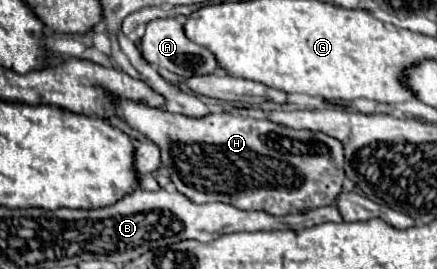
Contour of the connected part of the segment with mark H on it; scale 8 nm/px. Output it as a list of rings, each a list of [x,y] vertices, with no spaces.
[[[118,100],[116,112],[124,120],[156,142],[162,150],[162,166],[172,168],[172,182],[192,202],[224,202],[248,212],[266,212],[270,216],[286,216],[296,212],[308,212],[314,208],[330,206],[336,202],[344,182],[344,152],[342,144],[322,132],[292,130],[274,124],[266,118],[210,114],[206,118],[188,118],[182,114],[170,114],[168,110],[150,108],[142,102]]]

